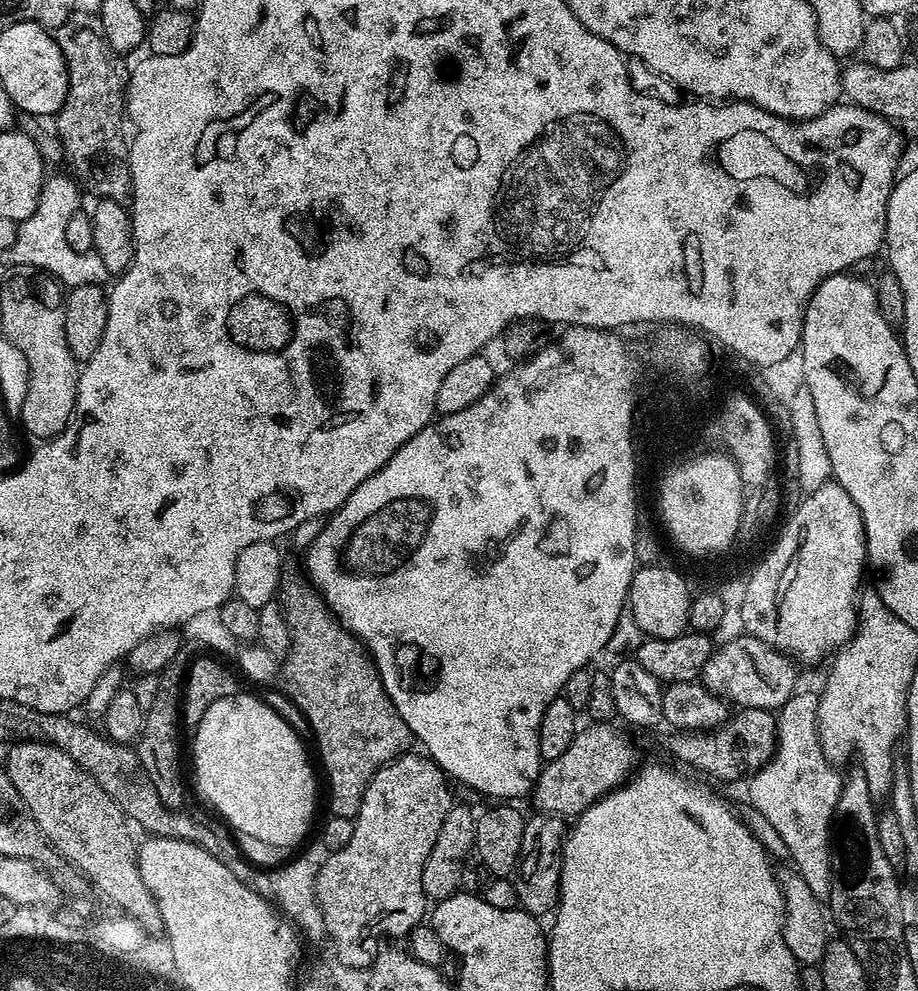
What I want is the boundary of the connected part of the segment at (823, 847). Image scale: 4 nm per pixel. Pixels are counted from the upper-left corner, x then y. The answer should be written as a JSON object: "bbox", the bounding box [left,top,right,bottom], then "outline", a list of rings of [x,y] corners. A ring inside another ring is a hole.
{"bbox":[748,691,843,900],"outline":[[[814,691],[793,693],[793,696],[783,704],[776,714],[776,748],[771,759],[760,769],[757,769],[750,782],[748,802],[756,810],[761,811],[771,823],[774,830],[781,835],[786,843],[789,859],[794,862],[795,871],[810,887],[812,894],[821,900],[827,899],[832,885],[832,863],[829,858],[829,842],[833,812],[838,802],[843,784],[839,771],[832,765],[822,752],[822,746],[817,734],[817,702],[819,695]]]}

